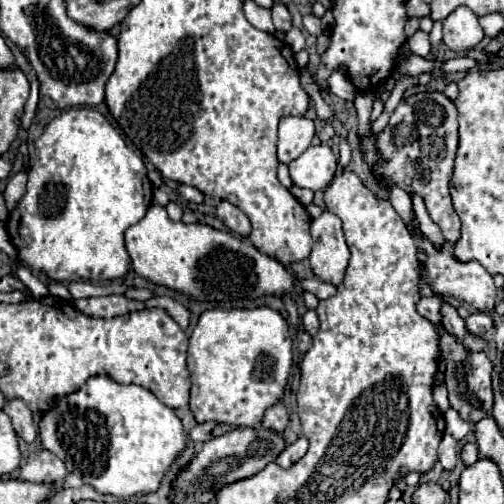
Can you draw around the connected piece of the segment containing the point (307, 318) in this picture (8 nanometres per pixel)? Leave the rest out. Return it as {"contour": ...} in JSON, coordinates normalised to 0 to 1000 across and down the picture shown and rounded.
{"contour":[[[609,615],[609,619],[601,623],[601,647],[605,647],[605,655],[609,655],[617,667],[629,663],[629,655],[633,655],[633,635],[629,635],[625,615]]]}

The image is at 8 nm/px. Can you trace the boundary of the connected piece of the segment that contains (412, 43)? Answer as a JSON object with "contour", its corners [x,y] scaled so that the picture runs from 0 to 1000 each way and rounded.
{"contour":[[[823,63],[819,71],[810,75],[813,99],[819,107],[831,111],[851,111],[855,103],[855,83],[851,83],[851,67],[843,63]]]}

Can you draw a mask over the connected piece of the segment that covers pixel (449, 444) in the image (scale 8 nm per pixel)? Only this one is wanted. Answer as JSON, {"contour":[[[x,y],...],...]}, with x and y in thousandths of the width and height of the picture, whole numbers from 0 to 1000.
{"contour":[[[883,861],[879,873],[875,873],[875,881],[871,881],[871,917],[875,917],[879,933],[883,933],[883,937],[895,937],[895,933],[903,929],[907,913],[911,913],[907,877],[903,877],[891,861]]]}

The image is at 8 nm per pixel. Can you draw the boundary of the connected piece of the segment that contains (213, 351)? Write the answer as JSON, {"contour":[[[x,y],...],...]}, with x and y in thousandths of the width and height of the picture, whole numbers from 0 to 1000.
{"contour":[[[534,607],[407,615],[375,671],[371,698],[383,758],[375,806],[387,833],[510,849],[522,817],[562,786],[577,734],[577,687],[565,631]]]}

